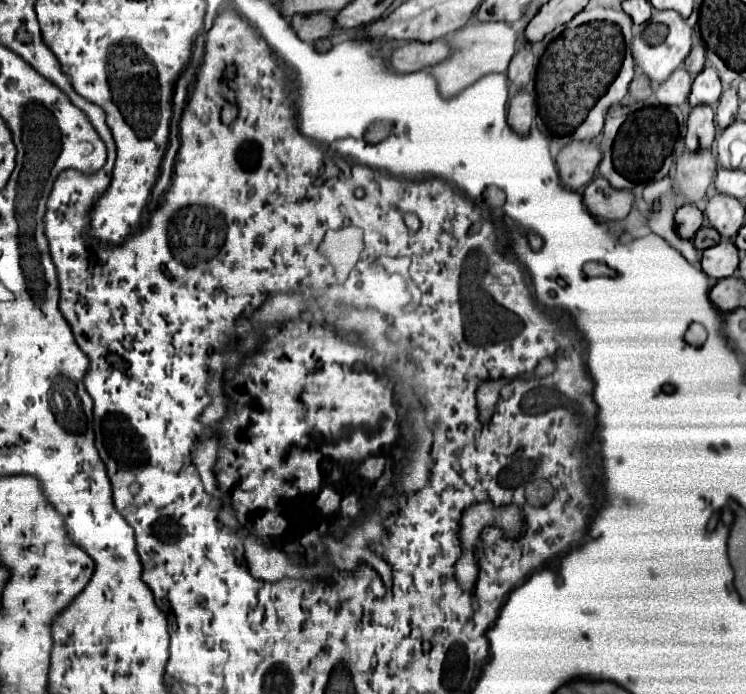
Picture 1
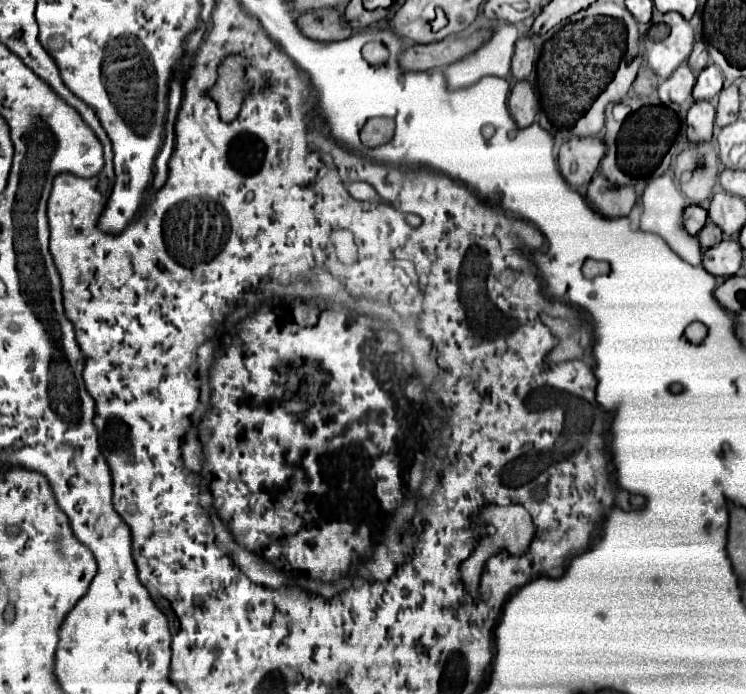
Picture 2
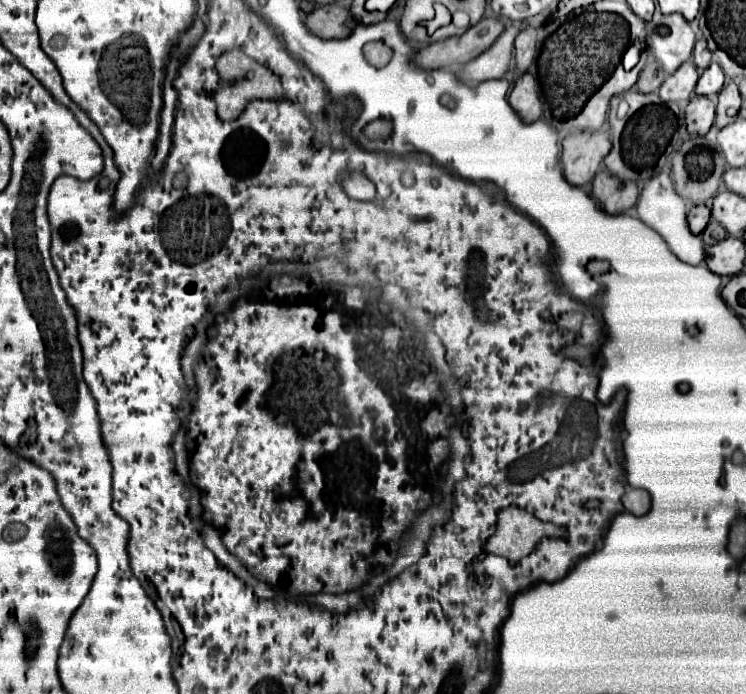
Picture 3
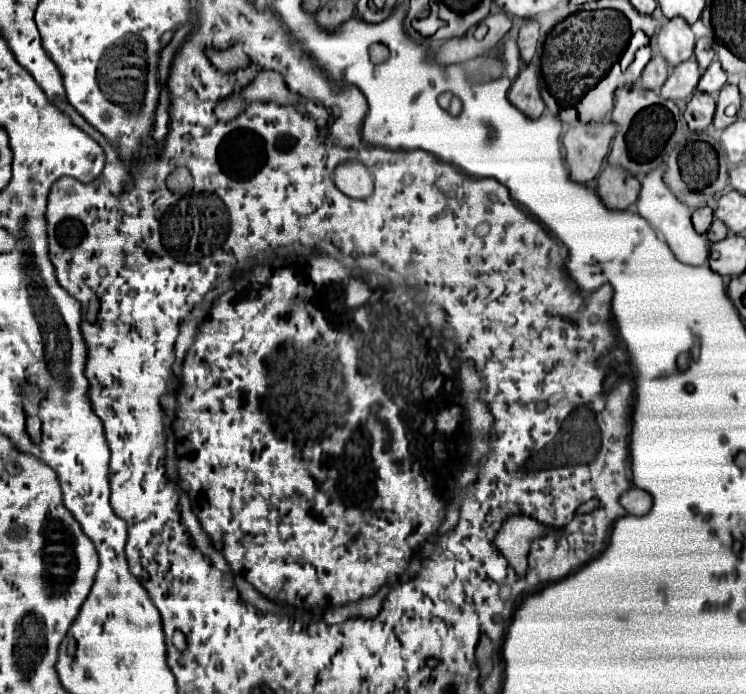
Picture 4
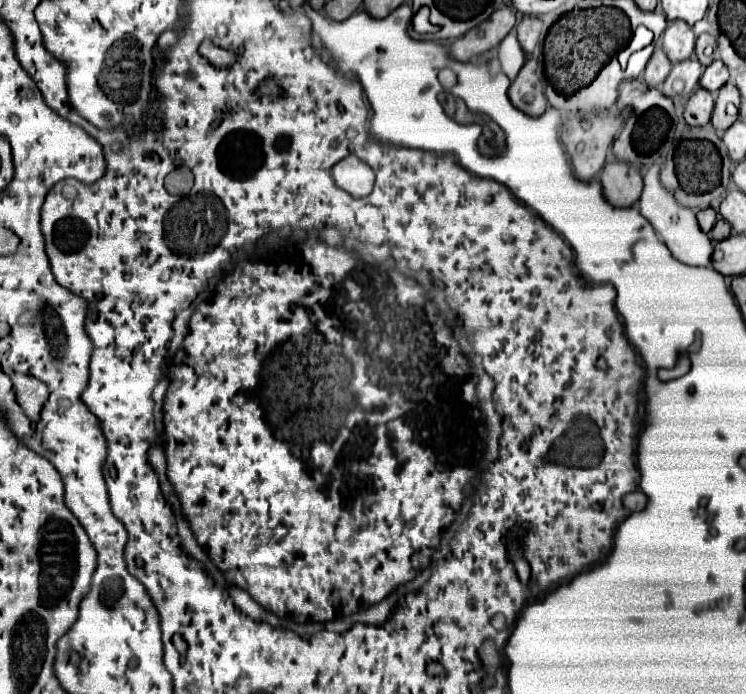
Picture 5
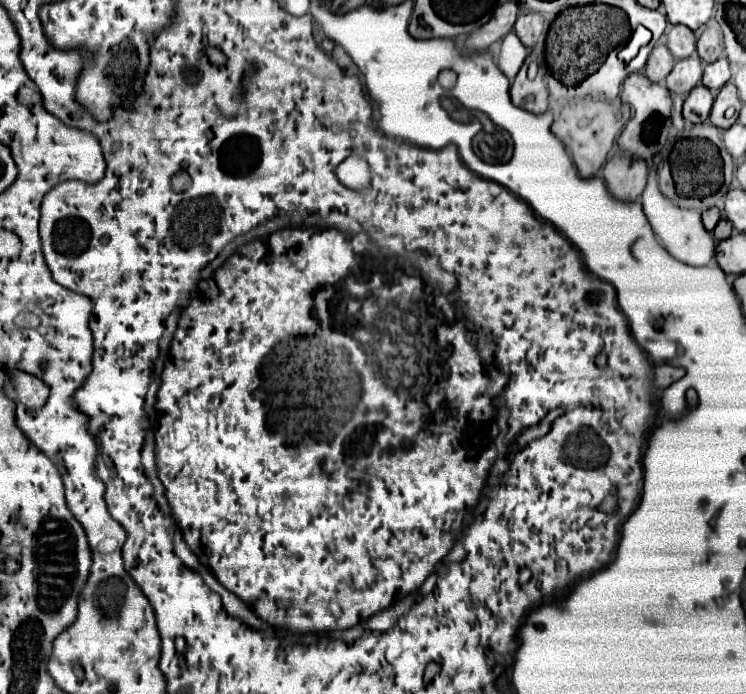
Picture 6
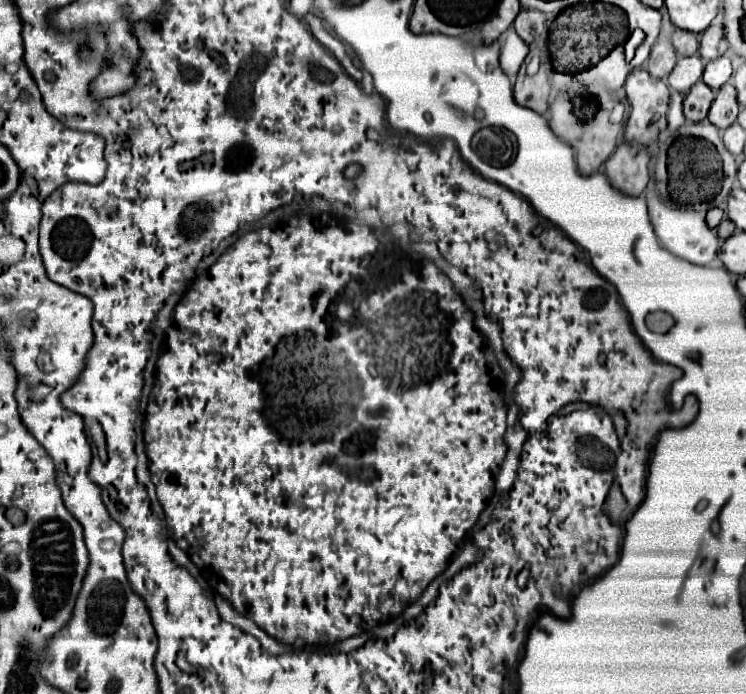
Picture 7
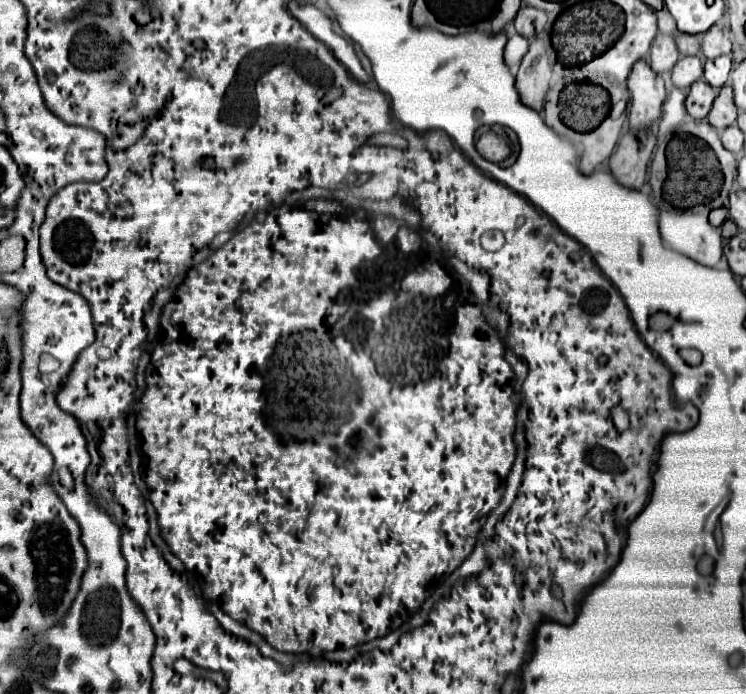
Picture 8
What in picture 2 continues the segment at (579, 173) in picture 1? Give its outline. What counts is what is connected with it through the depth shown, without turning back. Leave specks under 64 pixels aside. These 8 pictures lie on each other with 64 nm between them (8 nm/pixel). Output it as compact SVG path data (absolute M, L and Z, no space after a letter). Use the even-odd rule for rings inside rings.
M574 136L572 140L564 142L558 156L560 172L564 180L574 188L588 184L600 164L598 152L602 160L606 148L604 148L604 140L598 136L580 136L580 138Z

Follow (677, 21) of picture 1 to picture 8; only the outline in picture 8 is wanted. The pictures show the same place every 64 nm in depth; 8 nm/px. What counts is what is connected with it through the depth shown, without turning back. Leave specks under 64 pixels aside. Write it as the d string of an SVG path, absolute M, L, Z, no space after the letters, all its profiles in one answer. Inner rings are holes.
M678 34L676 36L676 44L682 56L692 56L692 54L700 54L700 40L698 36L692 34Z

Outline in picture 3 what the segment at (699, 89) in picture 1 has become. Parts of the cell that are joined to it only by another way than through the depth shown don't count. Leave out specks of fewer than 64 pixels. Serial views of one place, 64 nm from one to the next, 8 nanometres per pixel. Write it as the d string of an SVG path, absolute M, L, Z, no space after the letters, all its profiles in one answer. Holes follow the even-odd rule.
M710 64L704 70L704 74L700 76L698 84L696 84L696 94L700 94L700 96L714 96L714 94L718 94L722 90L720 88L720 78L722 78L722 86L724 86L726 76L724 76L722 68L718 64Z

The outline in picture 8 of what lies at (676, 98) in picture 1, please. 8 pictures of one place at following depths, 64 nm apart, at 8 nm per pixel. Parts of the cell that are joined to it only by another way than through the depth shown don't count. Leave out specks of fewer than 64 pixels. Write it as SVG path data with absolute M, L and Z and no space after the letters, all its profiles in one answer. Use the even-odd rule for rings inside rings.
M684 56L678 60L678 64L672 68L672 84L688 90L692 82L700 80L704 76L704 60L698 56Z

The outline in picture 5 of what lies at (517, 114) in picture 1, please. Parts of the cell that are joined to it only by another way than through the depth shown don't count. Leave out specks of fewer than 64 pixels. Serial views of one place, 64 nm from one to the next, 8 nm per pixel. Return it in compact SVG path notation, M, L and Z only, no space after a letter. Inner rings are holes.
M528 60L524 64L524 68L516 76L516 80L510 84L508 96L510 96L510 102L518 110L522 110L530 116L544 114L546 96L544 96L544 90L542 90L540 74L538 74L538 64L534 60Z

